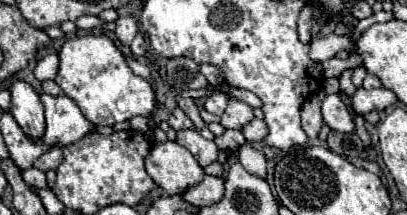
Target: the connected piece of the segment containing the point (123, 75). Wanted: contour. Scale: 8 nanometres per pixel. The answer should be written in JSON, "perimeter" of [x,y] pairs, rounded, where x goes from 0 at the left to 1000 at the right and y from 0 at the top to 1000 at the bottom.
{"perimeter":[[[189,167],[160,186],[145,233],[145,335],[135,381],[150,400],[204,521],[204,540],[238,586],[283,586],[287,567],[322,558],[332,540],[366,540],[381,512],[381,437],[356,363],[342,363],[312,307],[302,251],[258,167]]]}

